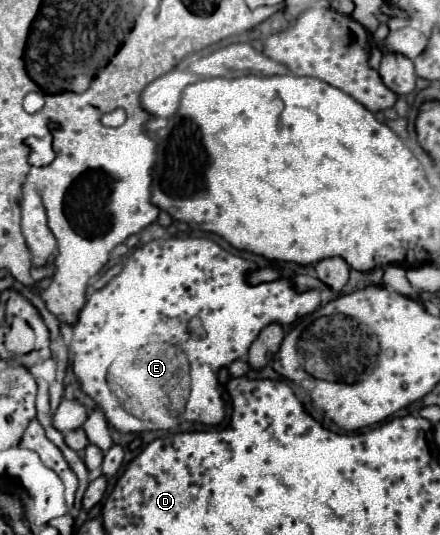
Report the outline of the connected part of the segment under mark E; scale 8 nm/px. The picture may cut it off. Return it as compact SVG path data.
M205 237L153 239L139 245L125 261L123 271L87 299L73 325L69 347L75 355L73 373L81 391L95 399L113 429L121 433L169 431L182 421L217 425L223 419L225 409L219 393L219 369L237 359L247 359L249 345L265 325L273 321L291 325L295 319L313 313L321 305L319 291L297 291L291 277L249 285L247 275L255 269L255 263L221 249L215 241Z

